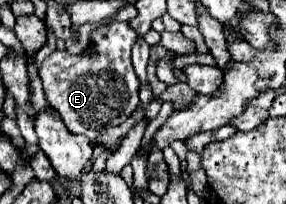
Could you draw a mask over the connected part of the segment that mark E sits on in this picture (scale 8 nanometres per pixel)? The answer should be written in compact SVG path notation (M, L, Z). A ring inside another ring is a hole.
M113 21L102 25L90 34L93 53L69 55L67 51L53 51L39 67L45 97L55 107L71 133L83 133L93 143L95 137L111 127L121 125L139 105L139 79L131 63L131 47L137 41L137 33L128 22ZM109 72L109 91L103 89L103 79Z

